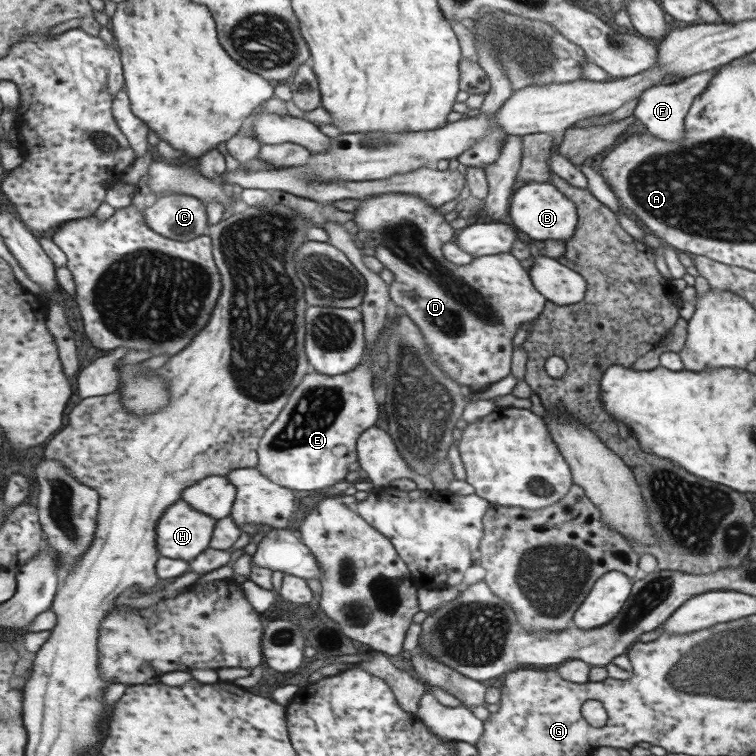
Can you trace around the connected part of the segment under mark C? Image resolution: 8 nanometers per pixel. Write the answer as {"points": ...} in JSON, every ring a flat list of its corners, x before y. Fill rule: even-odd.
{"points":[[173,193,169,196,157,197,157,201,153,206,149,206,143,212,148,225,156,230,159,234,172,238,181,242,189,242,194,238,208,234,209,218,207,214,207,204,200,198]]}

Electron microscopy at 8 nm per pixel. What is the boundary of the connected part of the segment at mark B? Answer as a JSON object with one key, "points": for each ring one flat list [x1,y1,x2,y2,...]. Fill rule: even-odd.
{"points":[[527,182,516,185,510,196,509,220,527,241,570,240,578,224,578,212,575,204,557,189,551,182]]}

